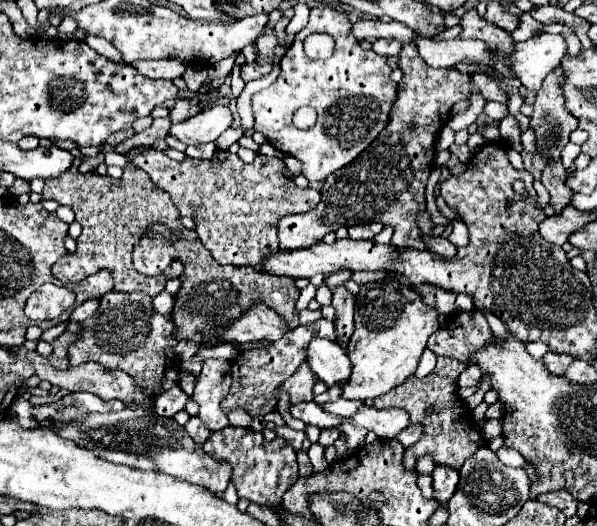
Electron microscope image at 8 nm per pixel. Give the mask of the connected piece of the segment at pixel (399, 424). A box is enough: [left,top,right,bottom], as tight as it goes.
[337,407,409,445]

